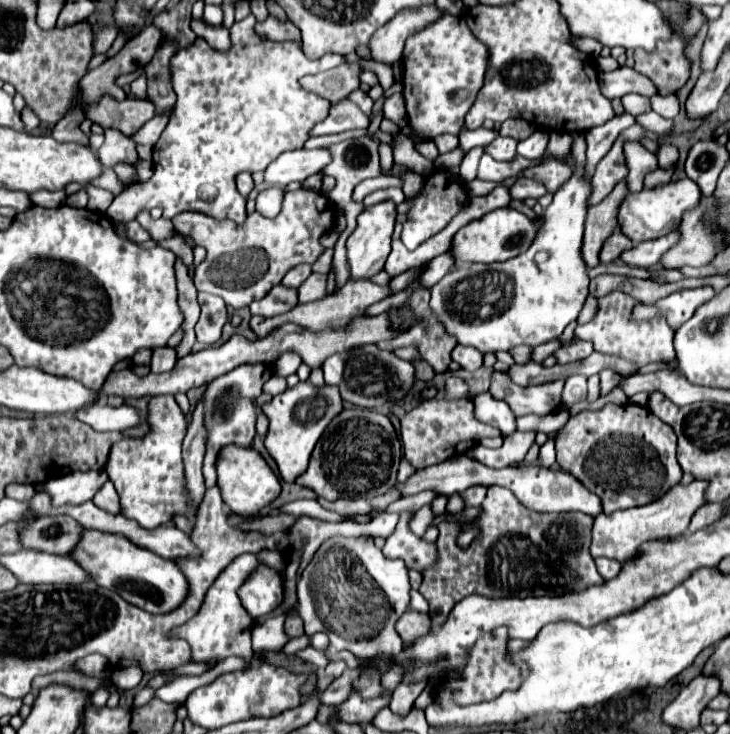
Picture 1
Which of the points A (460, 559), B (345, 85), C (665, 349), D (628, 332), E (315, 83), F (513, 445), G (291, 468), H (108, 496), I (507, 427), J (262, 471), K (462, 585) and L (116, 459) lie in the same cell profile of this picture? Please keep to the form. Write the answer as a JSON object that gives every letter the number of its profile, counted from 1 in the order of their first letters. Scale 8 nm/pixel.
{"A":1,"B":2,"C":3,"D":3,"E":2,"F":4,"G":5,"H":6,"I":7,"J":8,"K":1,"L":9}

